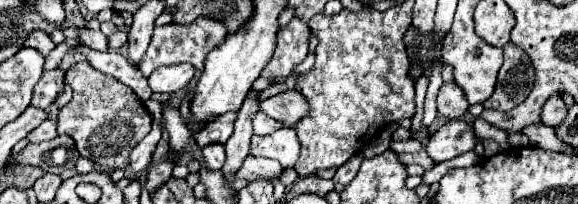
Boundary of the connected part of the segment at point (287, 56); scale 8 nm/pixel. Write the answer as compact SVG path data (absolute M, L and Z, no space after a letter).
M293 18L287 26L283 26L277 34L277 48L267 64L263 78L275 78L277 82L285 82L287 76L293 74L293 66L301 64L307 56L311 30L301 18Z

